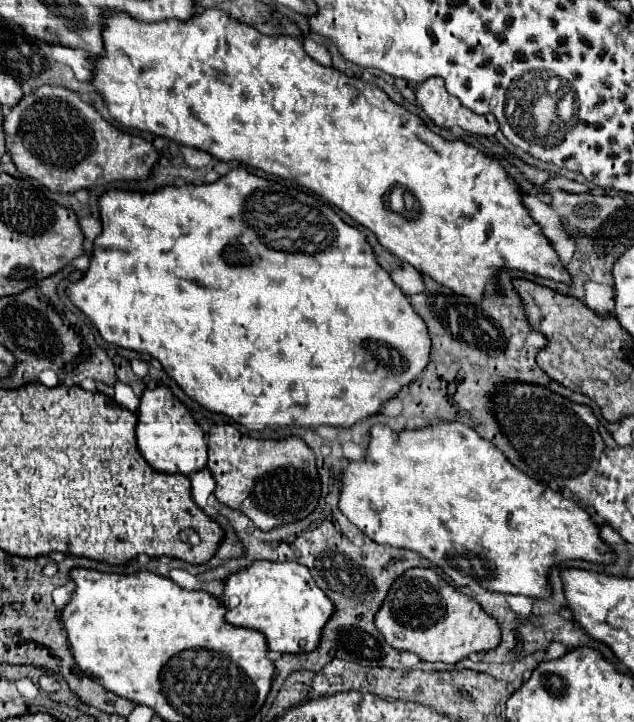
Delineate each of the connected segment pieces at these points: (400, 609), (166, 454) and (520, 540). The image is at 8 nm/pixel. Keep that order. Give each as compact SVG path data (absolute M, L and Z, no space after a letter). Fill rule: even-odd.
M412 568L392 584L376 614L376 628L390 646L418 654L424 662L456 664L472 652L488 652L500 644L500 624L472 596L462 594L430 568Z
M156 386L152 390L148 388L142 394L138 408L136 438L138 438L138 448L146 458L146 462L160 472L188 476L206 466L208 454L206 454L204 432L168 386Z
M446 422L446 424L432 424L428 428L418 430L404 430L400 434L392 432L388 426L374 426L372 428L372 440L366 452L366 458L362 462L350 462L344 470L344 486L340 496L340 510L342 514L358 526L368 538L372 538L378 544L388 544L394 548L408 548L414 552L420 552L424 558L434 562L446 578L454 582L454 586L462 588L468 584L480 584L482 588L488 588L492 592L500 594L520 594L520 596L532 596L532 598L550 598L552 586L548 582L548 572L552 566L558 566L566 560L586 560L594 564L612 564L616 560L614 550L600 538L600 526L590 518L590 512L582 508L578 502L564 498L558 490L546 490L546 486L530 476L526 476L522 470L512 466L506 456L486 438L480 438L472 428L460 424L460 422Z

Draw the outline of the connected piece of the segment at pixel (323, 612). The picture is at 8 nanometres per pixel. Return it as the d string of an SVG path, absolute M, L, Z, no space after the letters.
M258 560L250 568L240 570L226 580L224 598L228 600L226 620L234 626L264 632L268 648L280 654L316 650L326 622L336 612L332 600L316 586L310 570L296 562Z

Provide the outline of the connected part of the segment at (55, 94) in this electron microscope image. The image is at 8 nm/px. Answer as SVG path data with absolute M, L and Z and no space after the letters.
M40 86L32 96L24 96L16 108L10 110L10 114L4 120L4 132L6 132L6 144L8 152L12 154L12 160L20 174L26 178L38 180L44 184L50 192L60 194L72 194L76 190L90 190L94 186L106 186L112 182L132 182L132 180L146 180L152 174L154 164L158 162L160 154L154 150L150 142L146 142L140 136L126 134L106 122L92 104L84 102L80 94L58 88L58 86Z

